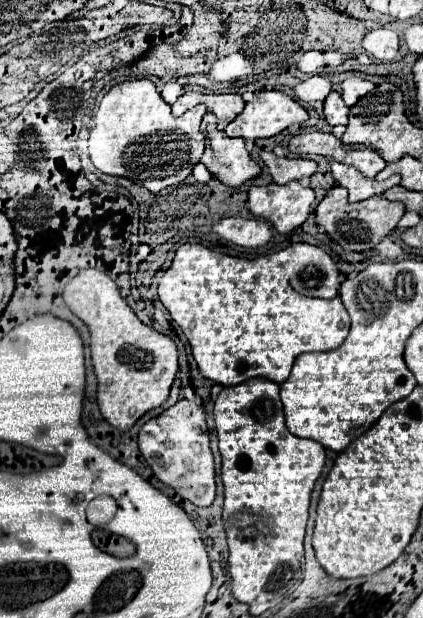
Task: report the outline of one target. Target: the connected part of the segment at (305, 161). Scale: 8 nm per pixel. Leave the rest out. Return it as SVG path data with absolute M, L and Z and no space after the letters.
M260 152L260 158L270 168L272 180L276 184L304 180L316 172L316 162L310 158L278 158L274 152Z

